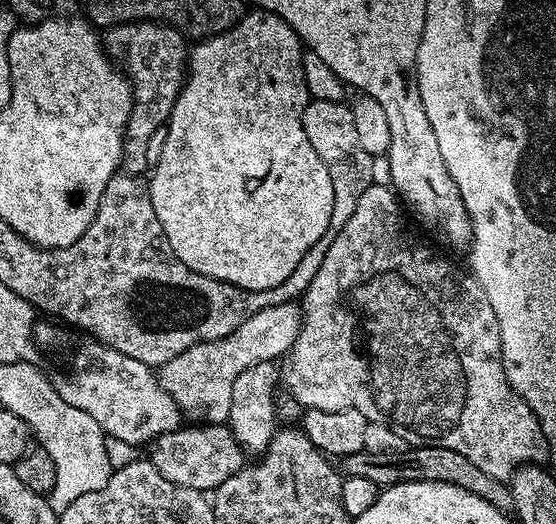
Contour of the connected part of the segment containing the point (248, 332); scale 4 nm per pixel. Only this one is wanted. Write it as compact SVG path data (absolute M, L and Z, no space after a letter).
M297 301L269 306L248 316L236 332L215 342L196 344L168 360L168 364L157 367L158 383L168 396L172 396L187 419L201 420L206 424L225 423L230 417L232 384L236 384L236 376L260 362L281 359L293 346L301 327L302 307Z

